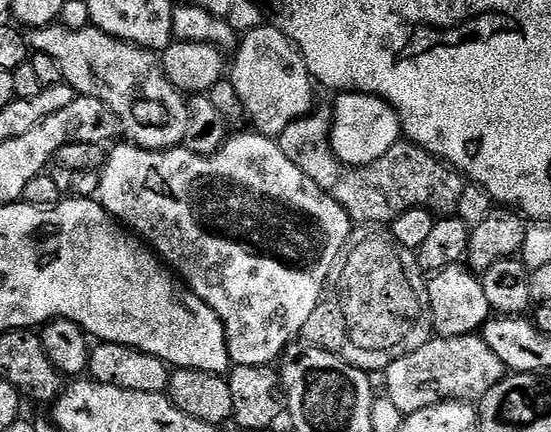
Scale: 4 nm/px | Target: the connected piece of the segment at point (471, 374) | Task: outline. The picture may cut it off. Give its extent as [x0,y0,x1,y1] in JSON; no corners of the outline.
[386,333,505,416]

